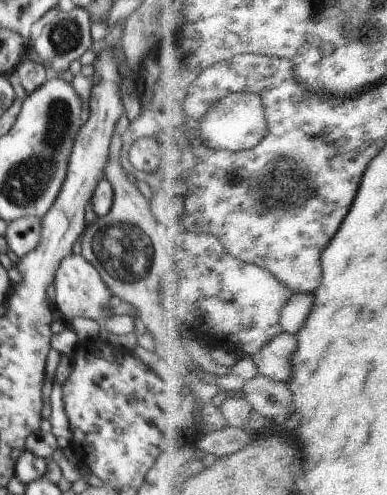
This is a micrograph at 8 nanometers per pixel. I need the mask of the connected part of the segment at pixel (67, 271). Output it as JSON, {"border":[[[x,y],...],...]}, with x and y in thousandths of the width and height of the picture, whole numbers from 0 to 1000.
{"border":[[[183,511],[173,521],[163,521],[134,572],[142,580],[142,614],[173,648],[191,642],[235,642],[264,655],[292,638],[289,624],[305,610],[297,594],[266,570],[261,554],[214,517]]]}

